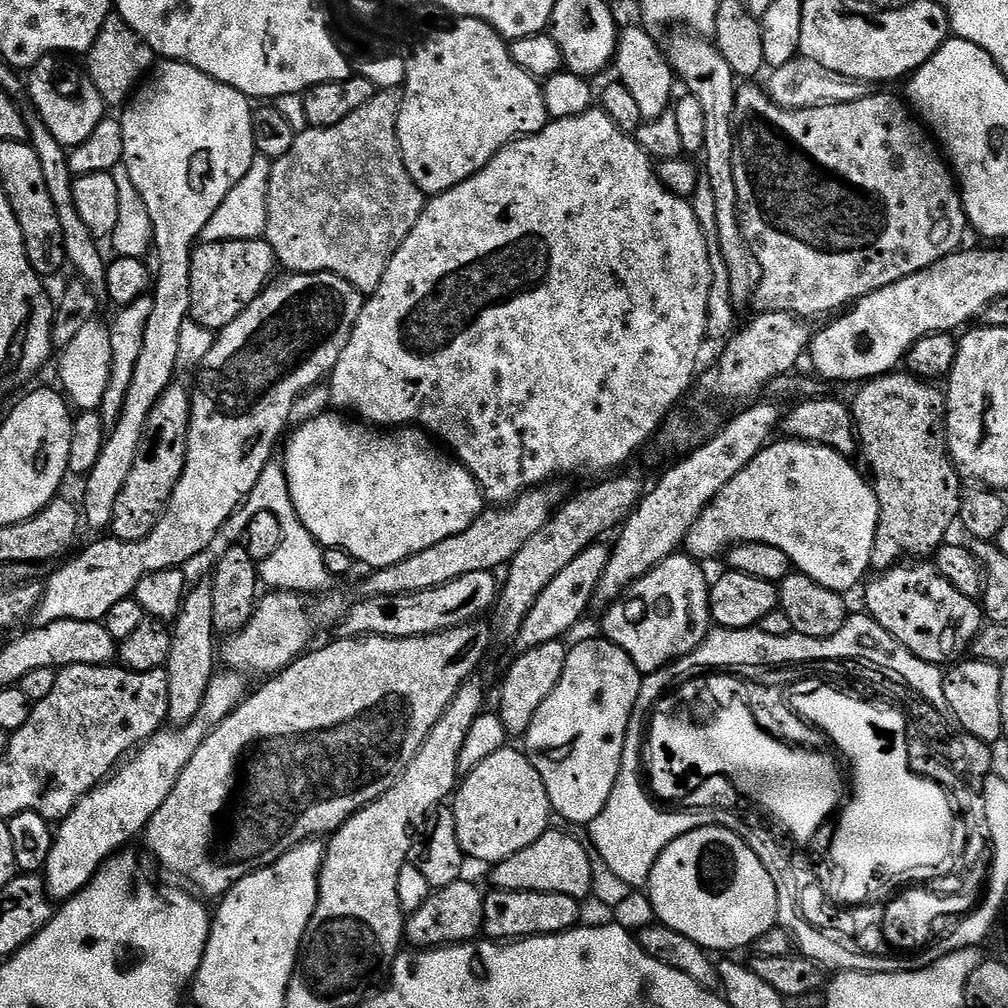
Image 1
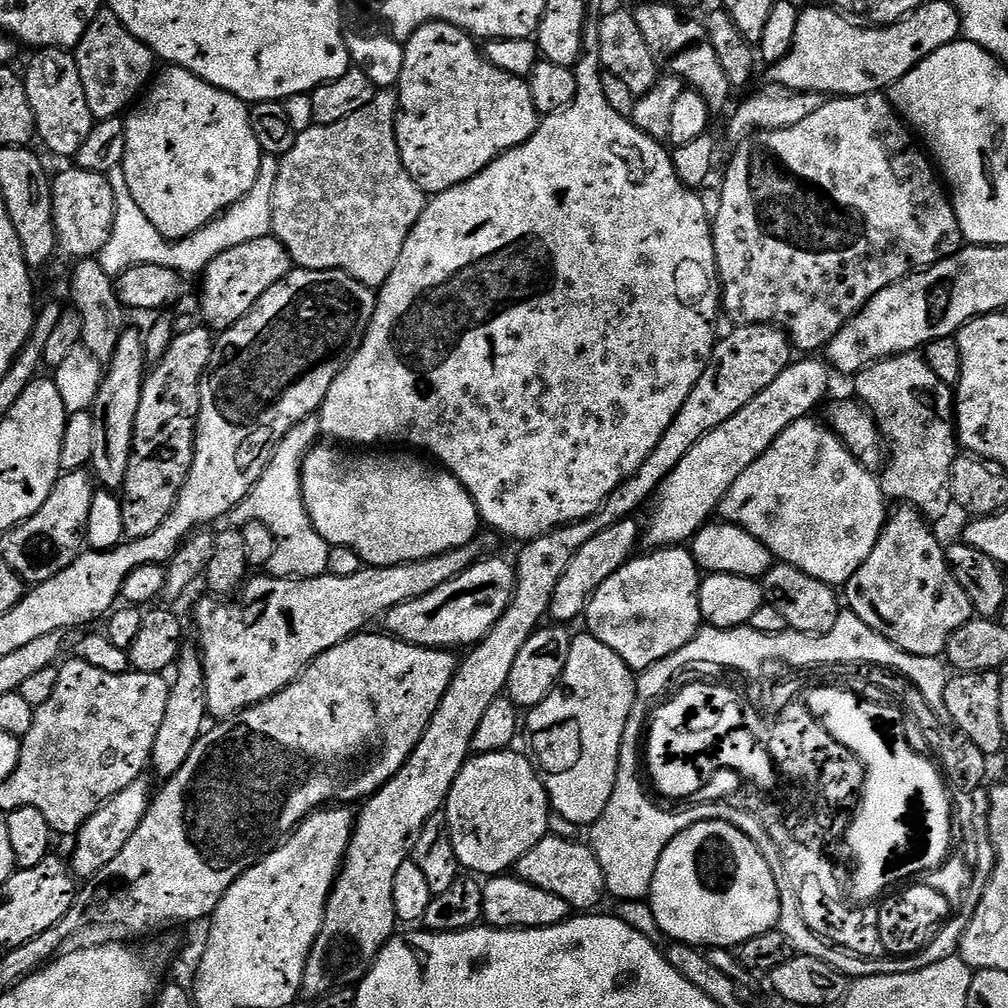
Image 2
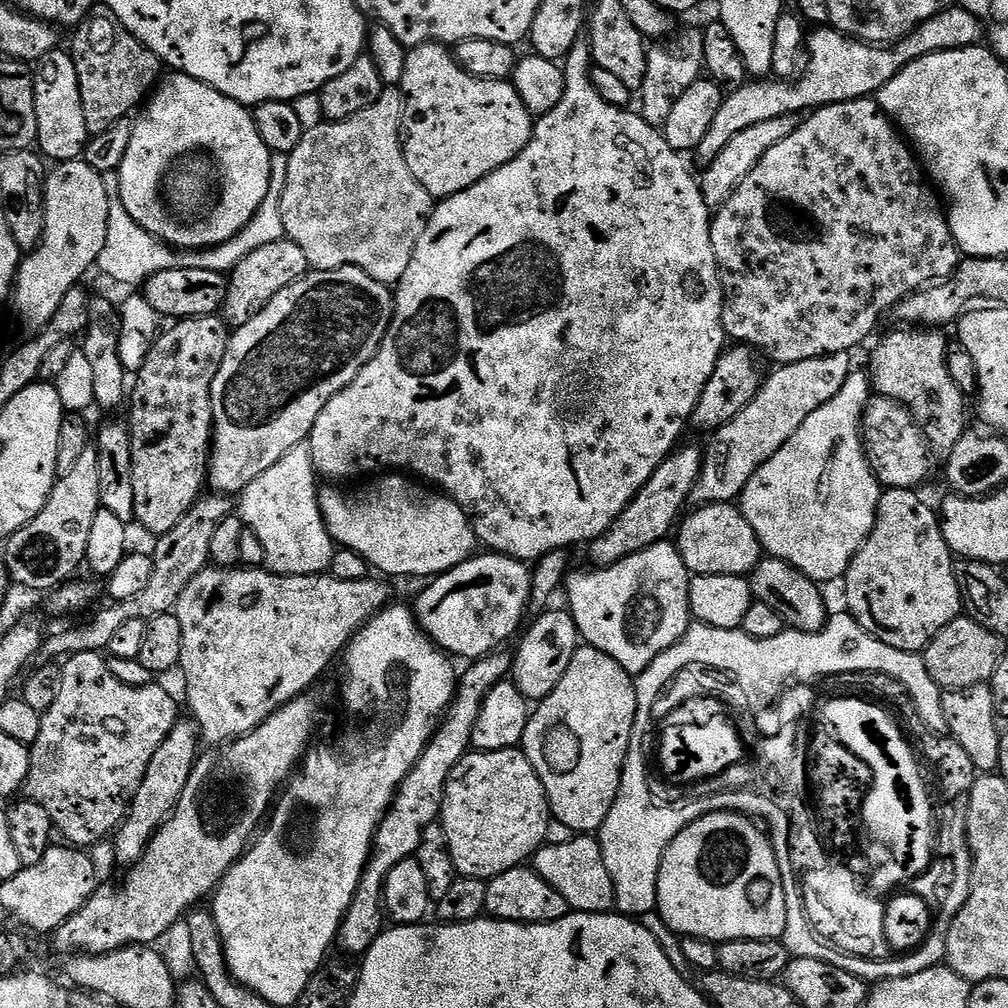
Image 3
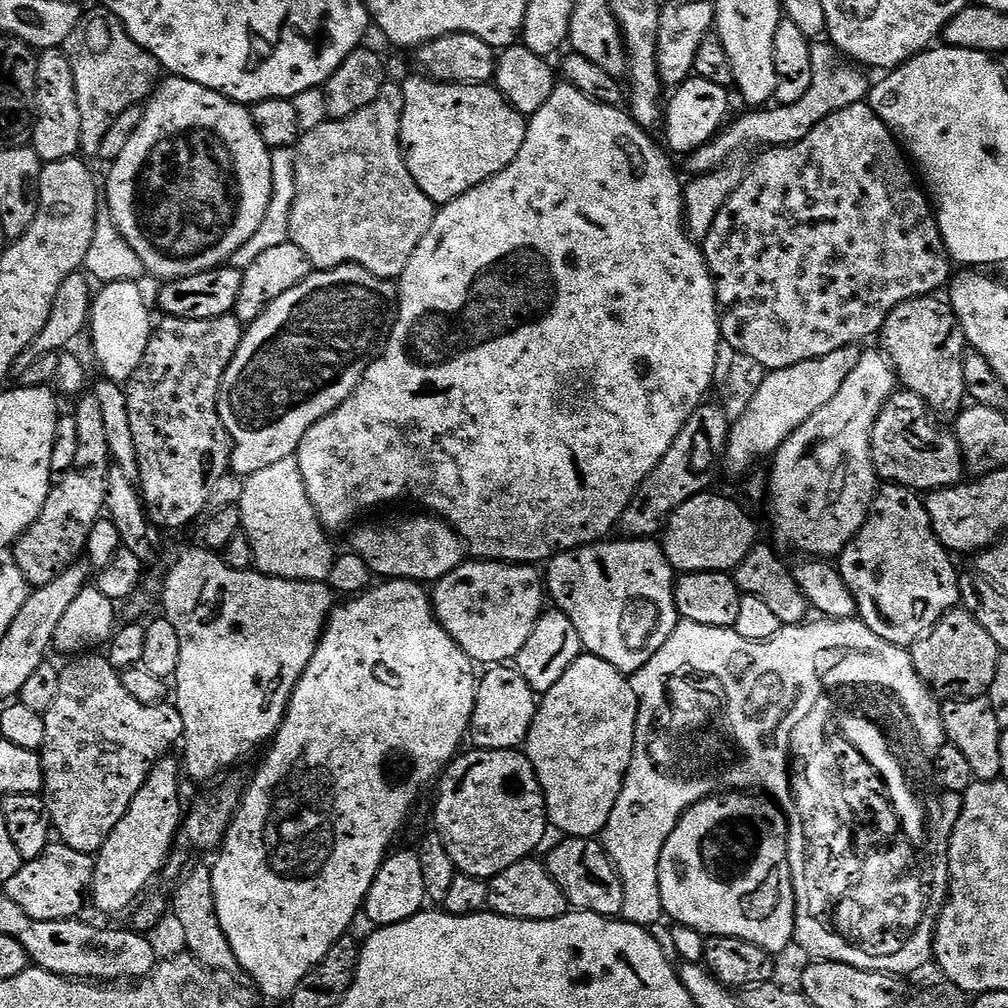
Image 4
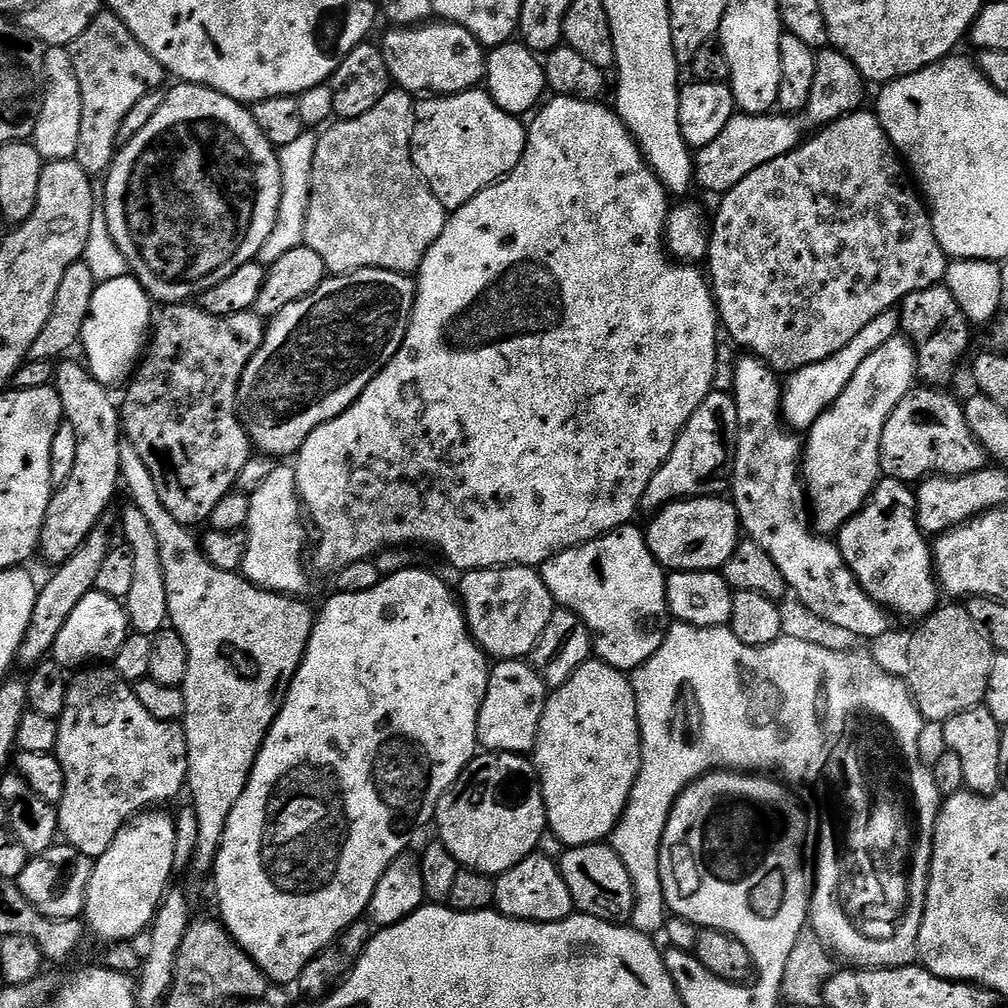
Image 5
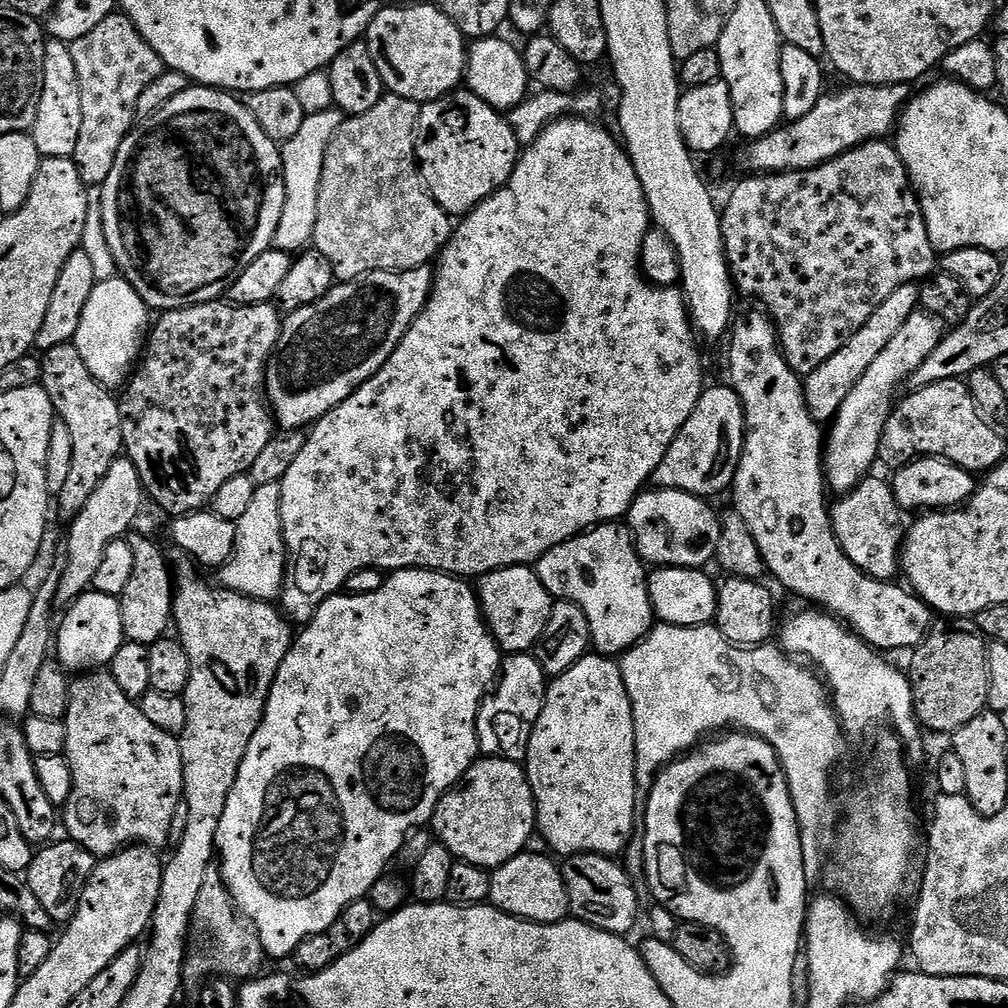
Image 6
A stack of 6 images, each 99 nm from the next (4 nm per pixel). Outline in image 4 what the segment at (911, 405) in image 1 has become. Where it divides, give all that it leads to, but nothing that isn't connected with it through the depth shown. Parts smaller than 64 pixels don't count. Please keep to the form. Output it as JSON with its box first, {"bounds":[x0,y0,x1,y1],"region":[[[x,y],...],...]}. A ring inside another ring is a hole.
{"bounds":[878,294,968,417],"region":[[[936,294],[916,296],[894,306],[878,334],[879,340],[903,391],[918,394],[941,417],[955,417],[965,407],[968,391],[966,378],[962,378],[962,362],[966,341],[958,314],[954,314],[947,299]]]}

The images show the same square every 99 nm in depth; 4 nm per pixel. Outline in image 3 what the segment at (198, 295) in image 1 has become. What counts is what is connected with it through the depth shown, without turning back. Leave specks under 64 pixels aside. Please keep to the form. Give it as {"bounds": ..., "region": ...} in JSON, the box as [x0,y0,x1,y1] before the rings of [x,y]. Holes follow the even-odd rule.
{"bounds":[222,238,310,330],"region":[[[287,238],[278,242],[270,242],[270,246],[261,246],[252,254],[246,254],[242,262],[231,265],[228,276],[228,293],[222,309],[222,319],[229,329],[235,330],[246,326],[254,314],[258,314],[286,286],[298,282],[307,276],[310,269],[306,254],[302,254],[302,246]]]}

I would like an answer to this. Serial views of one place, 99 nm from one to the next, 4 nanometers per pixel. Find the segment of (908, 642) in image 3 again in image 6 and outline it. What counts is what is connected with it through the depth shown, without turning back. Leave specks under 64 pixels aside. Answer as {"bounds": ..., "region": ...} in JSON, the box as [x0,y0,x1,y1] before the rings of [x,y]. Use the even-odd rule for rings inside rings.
{"bounds":[830,474,910,581],"region":[[[872,474],[861,480],[857,488],[853,488],[851,492],[843,493],[837,500],[840,501],[834,506],[831,505],[830,508],[832,529],[846,558],[850,558],[850,562],[854,562],[854,566],[858,566],[858,570],[862,570],[867,576],[873,576],[875,580],[891,581],[895,577],[892,575],[895,572],[897,575],[901,571],[900,554],[910,527],[909,513],[900,505],[898,498],[894,498],[891,483],[887,479],[879,480],[876,474]]]}

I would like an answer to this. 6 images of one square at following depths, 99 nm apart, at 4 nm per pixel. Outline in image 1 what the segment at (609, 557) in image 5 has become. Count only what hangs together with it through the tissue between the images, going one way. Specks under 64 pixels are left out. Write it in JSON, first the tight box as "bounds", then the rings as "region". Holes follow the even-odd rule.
{"bounds":[603,554,713,674],"region":[[[687,554],[671,556],[635,580],[620,599],[607,605],[603,635],[626,650],[642,674],[657,672],[688,656],[713,627],[708,601],[710,580],[700,568],[703,567]]]}

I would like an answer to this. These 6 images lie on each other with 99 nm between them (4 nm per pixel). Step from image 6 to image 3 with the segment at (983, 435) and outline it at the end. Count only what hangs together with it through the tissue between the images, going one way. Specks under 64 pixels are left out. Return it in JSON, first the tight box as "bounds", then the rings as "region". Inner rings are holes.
{"bounds":[862,394,934,489],"region":[[[875,394],[869,395],[868,405],[864,411],[862,425],[864,452],[868,455],[868,465],[876,475],[876,480],[885,489],[911,488],[919,489],[920,483],[932,472],[934,453],[928,447],[928,440],[923,430],[894,398],[886,398]]]}

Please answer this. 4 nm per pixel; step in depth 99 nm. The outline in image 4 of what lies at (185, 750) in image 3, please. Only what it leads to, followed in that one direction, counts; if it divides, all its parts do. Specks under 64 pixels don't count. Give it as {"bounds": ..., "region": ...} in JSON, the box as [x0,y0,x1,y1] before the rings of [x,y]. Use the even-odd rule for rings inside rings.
{"bounds":[90,754,182,916],"region":[[[172,754],[162,757],[154,766],[154,770],[150,770],[146,782],[142,782],[142,790],[134,794],[134,802],[130,802],[118,826],[110,830],[106,842],[99,852],[95,853],[96,873],[92,875],[90,900],[91,903],[96,903],[98,911],[105,912],[108,916],[116,916],[128,907],[131,909],[141,899],[139,896],[147,890],[148,883],[163,870],[176,836],[178,840],[178,833],[182,828],[182,764],[174,757]]]}

